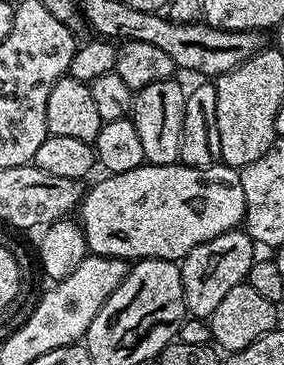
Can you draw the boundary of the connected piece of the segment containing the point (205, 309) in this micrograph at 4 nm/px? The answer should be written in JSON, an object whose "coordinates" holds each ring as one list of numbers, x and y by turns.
{"coordinates":[[235,229,213,237,195,248,180,261,186,313,192,318,208,319,217,305,237,283,246,281,255,261,255,243,246,231]]}

